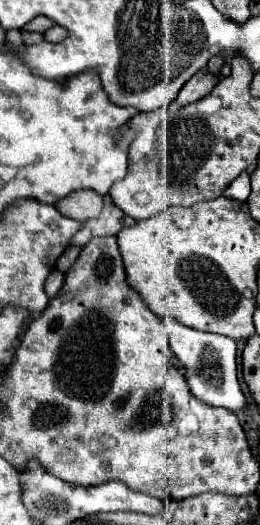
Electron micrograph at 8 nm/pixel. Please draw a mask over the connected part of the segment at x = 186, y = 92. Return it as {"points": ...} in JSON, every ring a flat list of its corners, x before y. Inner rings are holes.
{"points":[[207,69,195,73,179,91,179,95,175,97,173,103,177,103,179,107,185,107,189,103,195,103,199,99,203,99,205,95,211,93,211,89,215,87,215,77,211,73,207,73]]}

